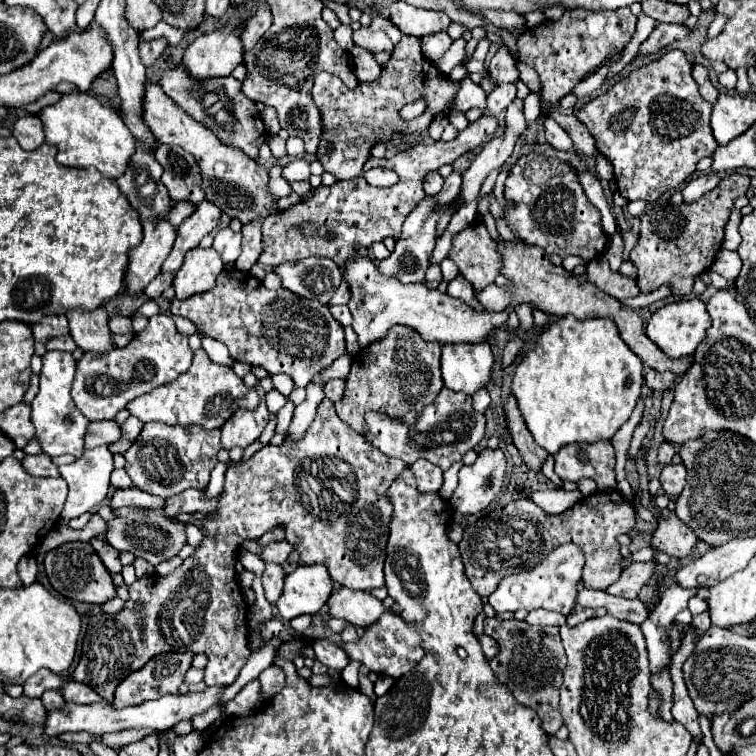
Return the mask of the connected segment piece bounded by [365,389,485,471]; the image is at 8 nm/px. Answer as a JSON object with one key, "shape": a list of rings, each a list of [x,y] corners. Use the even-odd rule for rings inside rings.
{"shape":[[[443,389],[435,399],[435,403],[423,409],[423,415],[415,425],[399,423],[395,419],[387,419],[387,415],[373,411],[367,413],[365,419],[367,419],[365,439],[371,445],[375,445],[381,453],[397,457],[405,465],[413,465],[419,457],[425,457],[427,461],[439,465],[443,471],[447,471],[455,461],[461,461],[461,457],[469,449],[475,449],[485,435],[485,417],[473,411],[471,399],[467,395],[455,393],[451,389]]]}

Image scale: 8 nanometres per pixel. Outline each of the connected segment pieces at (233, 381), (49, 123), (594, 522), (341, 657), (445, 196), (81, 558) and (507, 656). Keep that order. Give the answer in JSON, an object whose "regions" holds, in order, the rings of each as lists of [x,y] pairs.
{"regions":[[[[199,349],[195,351],[193,365],[189,367],[187,373],[179,375],[179,379],[175,379],[173,383],[159,387],[159,391],[151,391],[147,395],[141,395],[139,399],[133,399],[127,405],[127,409],[143,423],[161,421],[167,425],[181,425],[181,427],[199,425],[205,429],[215,429],[215,427],[219,429],[235,411],[239,409],[255,411],[259,403],[261,397],[255,387],[247,387],[231,367],[213,363],[207,357],[205,349]]],[[[67,93],[55,105],[45,107],[39,117],[45,125],[45,143],[57,147],[57,163],[75,169],[95,167],[107,179],[119,179],[135,155],[135,137],[117,111],[101,105],[89,93]]],[[[617,489],[595,491],[583,497],[575,507],[559,515],[545,513],[531,499],[519,499],[487,515],[469,519],[465,535],[459,543],[459,551],[465,563],[465,573],[473,589],[481,597],[487,597],[491,591],[495,591],[505,575],[531,571],[535,565],[539,565],[539,561],[545,559],[549,551],[565,543],[573,543],[581,547],[581,551],[585,553],[585,567],[583,567],[585,587],[607,589],[619,579],[623,571],[621,565],[623,557],[619,553],[621,545],[617,537],[623,533],[631,533],[635,523],[637,523],[637,513],[633,503],[625,499]]],[[[321,639],[321,641],[315,641],[315,657],[329,669],[335,669],[335,671],[343,671],[347,665],[349,665],[349,659],[345,655],[345,651],[341,647],[337,647],[335,643],[327,641],[327,639]]],[[[451,173],[447,179],[445,179],[445,185],[443,185],[443,191],[435,197],[437,199],[437,203],[441,203],[441,205],[447,205],[447,203],[451,203],[453,199],[455,199],[455,195],[459,193],[459,187],[461,187],[461,179],[463,179],[463,175],[461,173]]],[[[71,541],[49,551],[45,555],[45,571],[55,591],[61,593],[63,597],[85,601],[85,603],[95,603],[95,605],[103,605],[115,597],[117,587],[113,585],[113,577],[103,565],[103,561],[99,559],[99,555],[95,553],[95,549],[91,547],[91,543]]],[[[487,617],[485,635],[493,637],[499,643],[499,655],[489,661],[495,677],[513,691],[519,703],[535,709],[541,719],[541,727],[549,735],[553,735],[563,725],[563,719],[559,715],[559,687],[567,663],[559,627],[529,629],[525,621],[503,621],[497,617]]]]}

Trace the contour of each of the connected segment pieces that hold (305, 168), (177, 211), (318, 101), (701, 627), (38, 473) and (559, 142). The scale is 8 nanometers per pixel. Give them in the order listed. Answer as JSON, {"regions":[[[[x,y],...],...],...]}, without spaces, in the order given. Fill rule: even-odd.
{"regions":[[[[293,159],[291,163],[287,163],[283,167],[283,177],[293,183],[293,181],[301,181],[301,179],[309,179],[309,161],[305,159]]],[[[175,203],[167,219],[169,219],[169,223],[171,223],[173,227],[177,227],[193,209],[195,209],[195,207],[187,207],[187,203]]],[[[403,35],[395,45],[391,59],[381,67],[379,79],[373,83],[359,83],[355,89],[345,85],[337,85],[337,77],[329,73],[319,73],[313,85],[313,99],[317,109],[321,111],[323,121],[323,141],[319,143],[317,159],[325,167],[325,171],[337,175],[337,179],[355,179],[363,173],[365,161],[371,157],[371,149],[375,143],[389,143],[399,133],[423,133],[429,129],[431,121],[451,111],[455,103],[455,95],[459,91],[459,83],[441,73],[421,51],[421,39]],[[417,99],[427,101],[427,109],[419,115],[417,121],[401,119],[399,111],[407,103],[415,103]]],[[[703,611],[701,615],[693,617],[691,625],[697,627],[697,639],[703,635],[703,631],[707,631],[707,627],[711,627],[711,619],[709,619],[709,611]]],[[[39,453],[39,455],[27,455],[23,459],[23,467],[35,475],[35,477],[57,477],[59,469],[53,463],[53,459],[47,453]]],[[[547,117],[543,127],[545,127],[547,143],[551,143],[555,149],[561,149],[561,151],[573,151],[571,137],[567,135],[567,131],[563,131],[563,127],[559,127],[559,123],[555,119]]]]}

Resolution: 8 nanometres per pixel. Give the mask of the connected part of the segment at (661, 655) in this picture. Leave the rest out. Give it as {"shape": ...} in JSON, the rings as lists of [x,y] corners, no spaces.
{"shape":[[[671,585],[661,595],[659,603],[655,605],[655,611],[641,625],[649,651],[651,675],[669,669],[673,655],[671,655],[671,637],[667,631],[675,623],[675,615],[687,607],[689,597],[693,597],[695,593],[697,589],[683,589],[679,585]]]}

